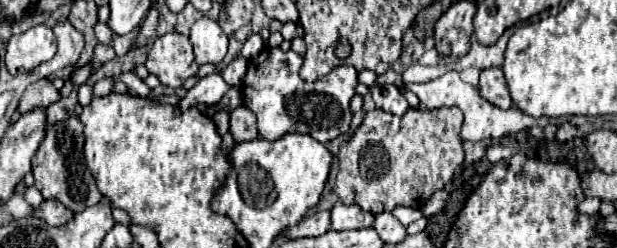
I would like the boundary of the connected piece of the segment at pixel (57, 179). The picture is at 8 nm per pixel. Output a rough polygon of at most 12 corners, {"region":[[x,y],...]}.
{"region":[[76,115],[46,129],[34,187],[80,213],[102,201]]}

